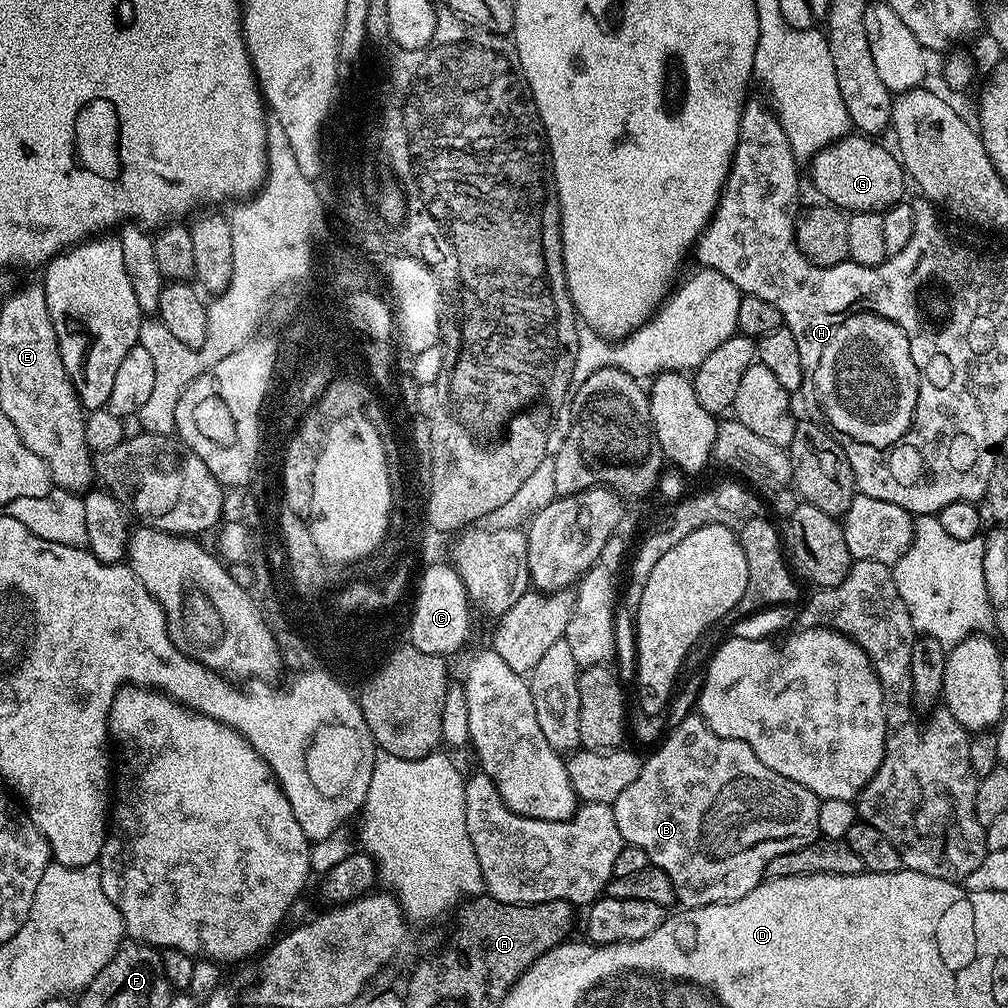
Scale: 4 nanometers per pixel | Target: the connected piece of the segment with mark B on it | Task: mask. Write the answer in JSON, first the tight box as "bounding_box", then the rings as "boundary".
{"bounding_box":[612,714,820,908],"boundary":[[[692,714],[685,720],[678,721],[676,729],[672,733],[670,732],[659,741],[658,747],[655,749],[657,752],[644,760],[642,770],[638,774],[638,778],[634,778],[634,783],[626,786],[626,790],[622,790],[622,794],[618,794],[612,809],[614,810],[614,822],[618,822],[618,830],[622,834],[624,843],[638,846],[638,850],[642,850],[646,854],[649,865],[662,870],[666,874],[666,878],[670,878],[670,886],[674,888],[676,900],[679,903],[682,902],[681,905],[684,908],[725,904],[750,894],[750,890],[754,890],[754,886],[758,886],[760,881],[765,879],[766,866],[771,860],[778,858],[778,854],[790,854],[790,850],[798,850],[802,846],[813,844],[818,839],[820,836],[818,830],[820,797],[815,796],[810,790],[806,790],[806,786],[798,786],[798,782],[790,782],[790,778],[782,778],[782,774],[774,774],[774,770],[770,770],[770,766],[758,762],[758,754],[754,754],[754,750],[750,750],[750,746],[746,746],[746,742],[734,738],[722,738],[718,734],[714,734],[714,730],[710,730],[710,726],[706,726],[706,722],[699,714]]]}

